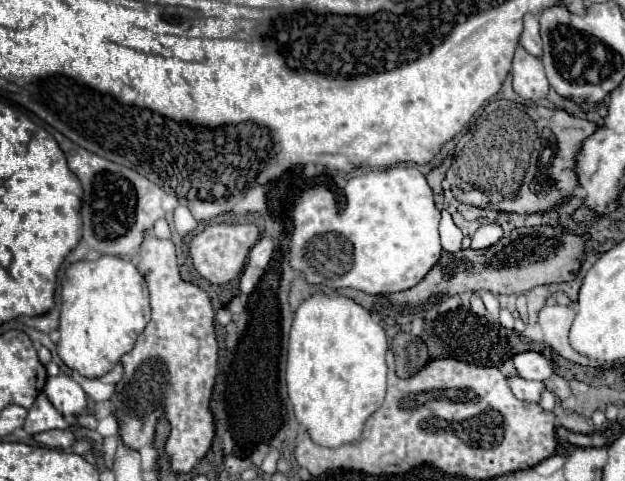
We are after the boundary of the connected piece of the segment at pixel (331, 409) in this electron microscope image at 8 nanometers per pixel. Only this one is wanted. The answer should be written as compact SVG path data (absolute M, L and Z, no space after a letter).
M319 291L297 307L289 333L287 389L297 421L317 445L341 447L359 439L367 417L385 399L385 353L385 329L353 299Z

